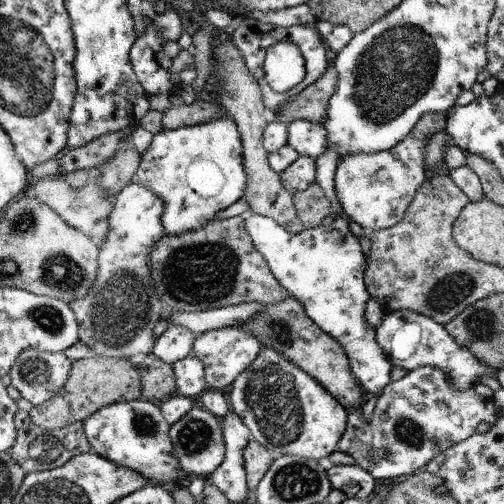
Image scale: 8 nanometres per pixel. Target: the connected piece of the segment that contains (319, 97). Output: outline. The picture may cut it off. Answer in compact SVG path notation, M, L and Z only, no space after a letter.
M328 66L326 72L311 87L307 87L293 99L289 106L284 106L276 112L280 123L292 123L294 120L308 120L322 123L327 120L330 99L338 87L339 72L334 66Z

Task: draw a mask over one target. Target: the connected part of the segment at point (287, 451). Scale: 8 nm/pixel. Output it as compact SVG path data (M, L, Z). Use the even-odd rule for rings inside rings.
M272 348L262 349L243 375L232 384L232 410L243 420L251 432L251 438L270 450L275 457L297 455L306 459L320 460L338 450L339 441L347 429L348 410L336 401L314 377L303 372L292 360Z

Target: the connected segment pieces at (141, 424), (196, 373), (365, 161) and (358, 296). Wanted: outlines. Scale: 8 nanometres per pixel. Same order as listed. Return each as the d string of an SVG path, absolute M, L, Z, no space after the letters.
M143 398L126 403L113 403L91 415L82 424L86 430L87 440L96 453L119 466L141 473L149 480L150 487L177 481L178 472L182 472L178 454L170 440L171 425L164 418L160 404L151 403Z
M189 355L173 366L176 382L178 382L177 394L197 400L208 389L206 366L195 355Z
M408 136L388 151L369 154L352 153L339 158L335 178L335 191L338 201L348 217L358 223L367 233L394 227L406 216L408 208L415 200L418 189L428 180L425 176L427 170L427 142L426 139L422 141L416 140L413 136Z
M255 213L245 220L247 232L251 236L259 252L267 260L276 280L296 301L303 305L307 316L319 326L323 332L330 337L334 337L346 350L350 360L350 368L354 378L364 393L369 396L376 396L383 392L383 389L391 382L391 371L393 365L382 347L376 341L375 329L366 321L365 309L368 300L371 298L367 292L364 281L367 270L367 260L359 239L352 234L348 221L334 213L323 221L320 227L312 230L302 229L295 233L290 233L281 225L278 225L272 218L256 215Z

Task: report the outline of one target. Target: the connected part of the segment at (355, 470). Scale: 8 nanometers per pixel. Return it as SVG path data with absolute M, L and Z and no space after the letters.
M359 465L332 466L327 472L333 489L344 492L348 498L368 499L375 494L377 482L365 469Z

